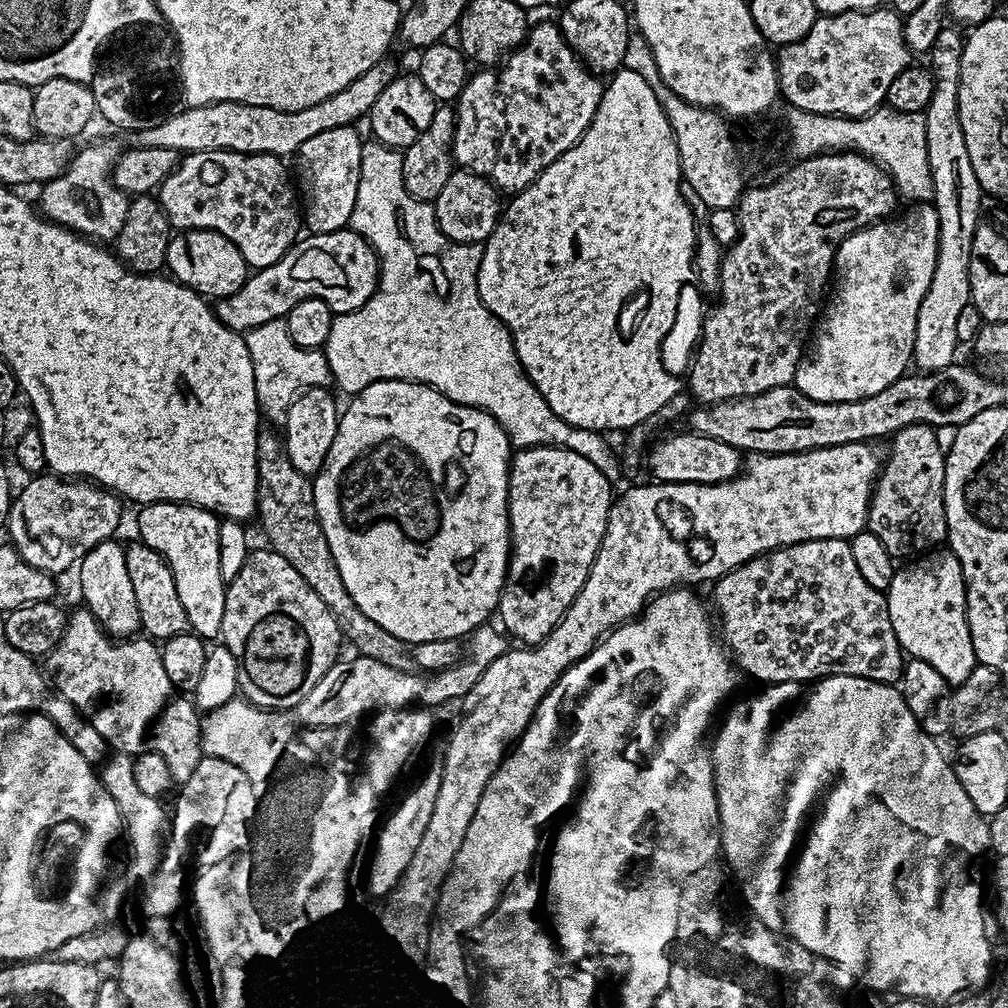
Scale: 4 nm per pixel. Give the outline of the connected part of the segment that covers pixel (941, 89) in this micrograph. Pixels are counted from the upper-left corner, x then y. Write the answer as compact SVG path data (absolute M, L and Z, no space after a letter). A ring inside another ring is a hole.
M945 26L930 51L934 94L923 117L926 126L928 165L932 171L932 194L936 214L940 219L940 234L936 245L934 274L918 306L916 333L912 347L915 367L920 367L917 369L921 373L937 371L957 359L958 314L962 314L964 307L970 303L968 248L972 245L972 235L976 233L976 225L981 219L982 189L974 174L974 166L970 166L970 154L966 150L966 134L962 134L962 122L958 114L958 86L962 74L965 39L965 33L959 27Z

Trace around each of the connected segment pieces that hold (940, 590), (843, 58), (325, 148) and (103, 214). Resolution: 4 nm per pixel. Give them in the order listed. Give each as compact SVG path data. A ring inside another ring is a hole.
M936 550L921 564L897 567L886 589L888 613L900 647L909 657L930 662L950 685L970 678L977 666L976 651L968 625L968 603L964 575L958 558L951 550Z
M881 6L872 9L871 12L837 12L835 14L817 15L814 26L810 26L810 30L798 42L783 45L779 49L776 56L776 72L780 75L780 96L788 99L793 109L802 112L813 112L814 114L822 114L823 116L867 116L869 112L876 111L887 101L888 91L890 90L890 82L894 82L894 78L898 78L898 74L902 74L902 70L909 67L910 51L908 41L904 37L904 25L901 17L893 12L891 7Z
M353 125L336 127L316 134L294 153L294 176L301 185L302 220L311 234L334 233L351 223L357 204L358 182L361 180L361 158L364 145ZM308 180L309 184L303 186Z
M96 144L93 148L84 148L75 153L72 163L65 168L64 173L39 189L40 204L38 208L53 224L61 224L63 228L70 228L96 242L115 241L117 234L122 230L122 222L126 222L126 210L129 197L120 191L112 180L112 170L116 166L118 152L108 144Z

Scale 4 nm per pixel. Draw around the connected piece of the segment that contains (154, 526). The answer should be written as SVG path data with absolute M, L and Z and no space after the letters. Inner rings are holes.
M157 500L155 504L145 504L139 511L140 517L136 520L136 528L140 531L139 539L149 544L172 571L174 586L178 590L178 602L182 602L182 610L186 610L189 629L205 642L219 641L226 587L226 582L222 578L222 570L218 566L218 530L221 517L207 508L199 508L197 504L170 500Z

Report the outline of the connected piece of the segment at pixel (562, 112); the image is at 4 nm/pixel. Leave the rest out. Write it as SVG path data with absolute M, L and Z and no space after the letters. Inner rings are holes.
M533 23L524 43L511 49L499 67L495 70L480 70L477 76L476 73L469 75L468 84L454 108L456 133L452 154L455 163L461 169L491 180L497 189L504 191L505 188L508 194L515 193L531 184L546 166L555 164L559 156L578 143L582 134L596 120L598 102L603 93L601 77L564 41L559 23Z

